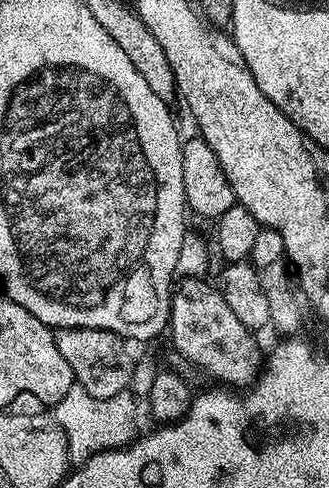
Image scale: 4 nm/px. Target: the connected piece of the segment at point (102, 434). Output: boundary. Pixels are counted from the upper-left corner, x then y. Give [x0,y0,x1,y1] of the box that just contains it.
[52,384,138,464]

